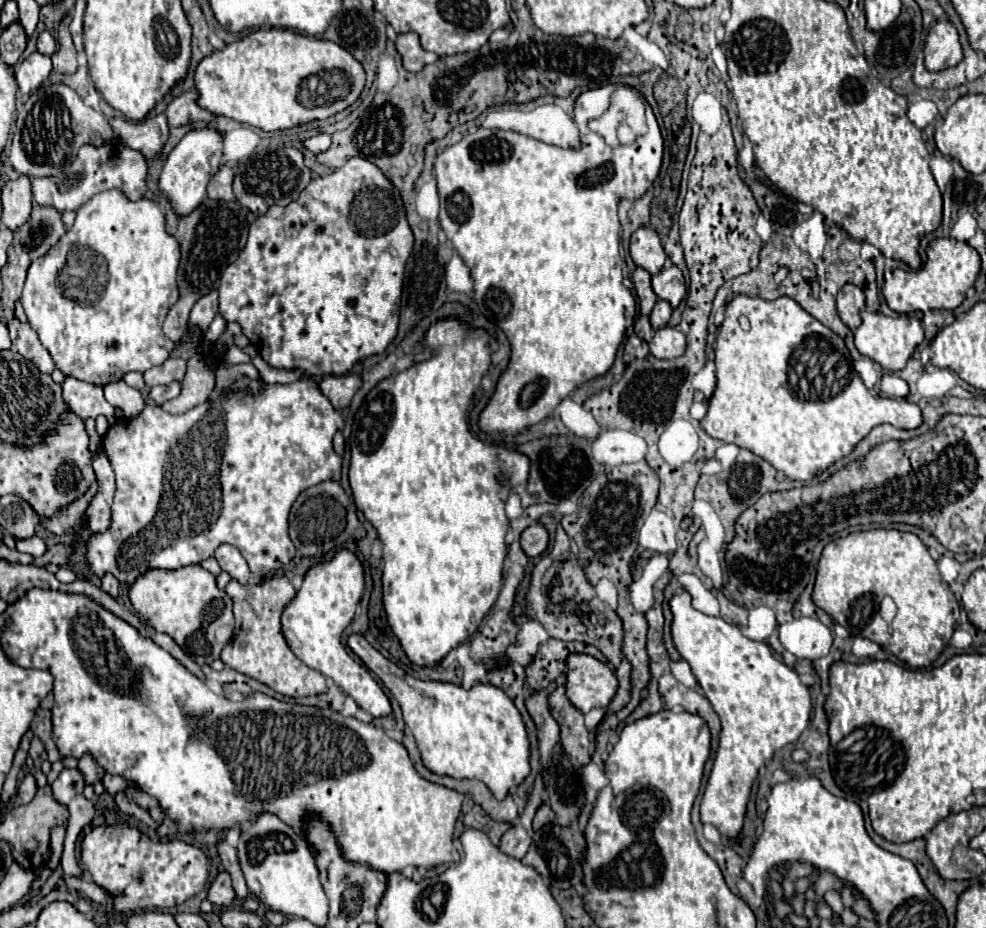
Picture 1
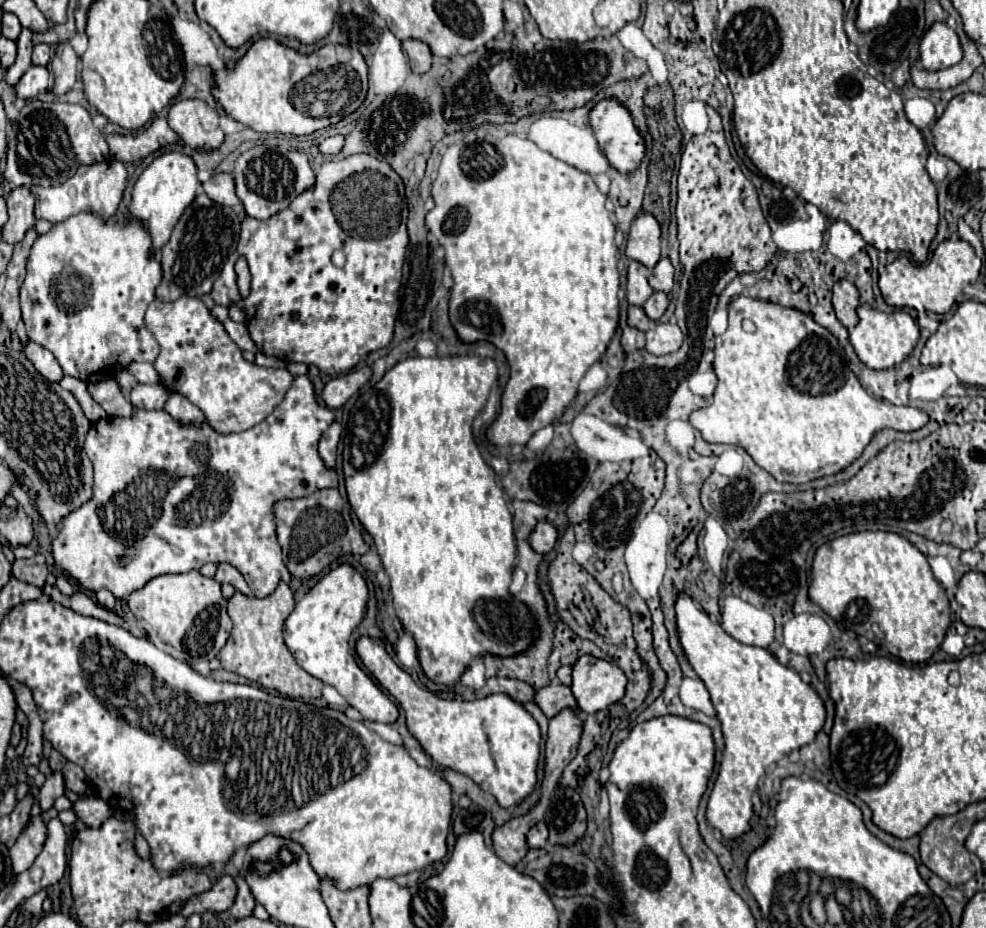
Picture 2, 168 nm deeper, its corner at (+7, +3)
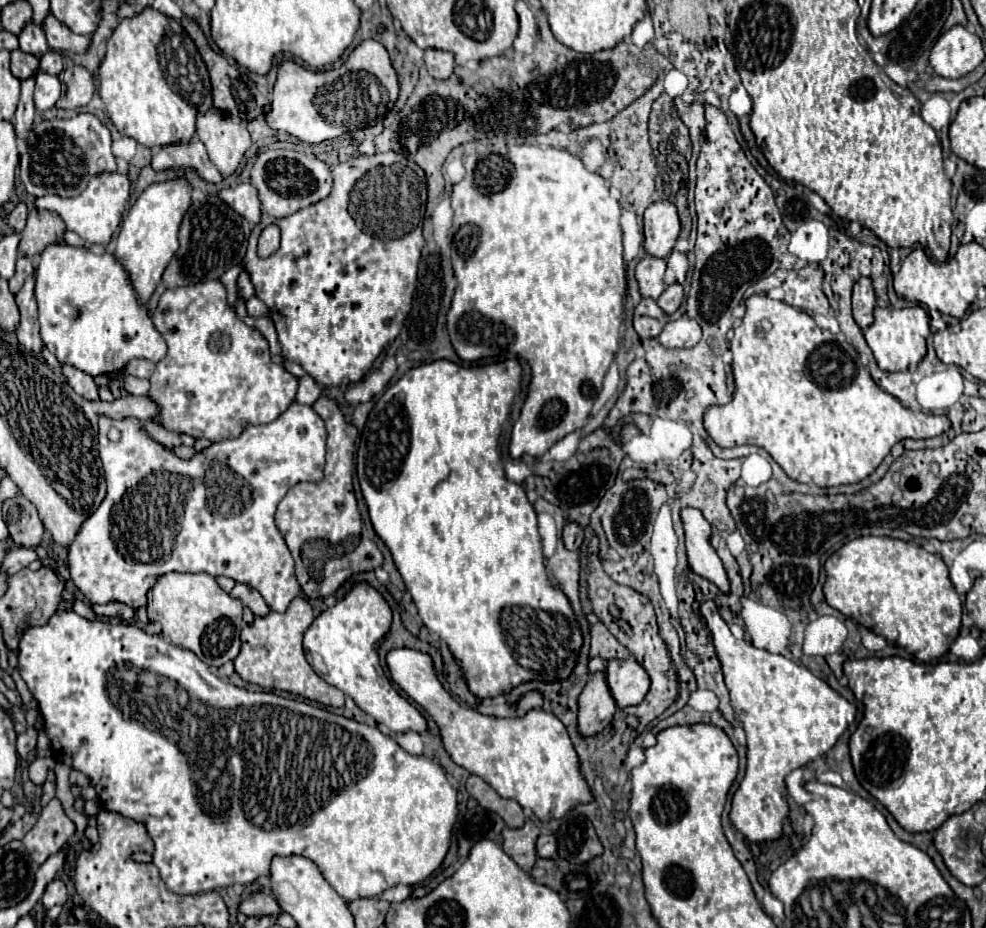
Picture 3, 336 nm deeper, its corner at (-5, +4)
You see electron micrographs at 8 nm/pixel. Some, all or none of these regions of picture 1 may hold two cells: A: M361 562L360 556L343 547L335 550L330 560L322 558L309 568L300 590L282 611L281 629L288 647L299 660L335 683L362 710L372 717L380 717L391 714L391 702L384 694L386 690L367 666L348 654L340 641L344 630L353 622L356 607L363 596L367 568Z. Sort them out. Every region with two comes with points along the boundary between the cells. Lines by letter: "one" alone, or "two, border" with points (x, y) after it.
A: one

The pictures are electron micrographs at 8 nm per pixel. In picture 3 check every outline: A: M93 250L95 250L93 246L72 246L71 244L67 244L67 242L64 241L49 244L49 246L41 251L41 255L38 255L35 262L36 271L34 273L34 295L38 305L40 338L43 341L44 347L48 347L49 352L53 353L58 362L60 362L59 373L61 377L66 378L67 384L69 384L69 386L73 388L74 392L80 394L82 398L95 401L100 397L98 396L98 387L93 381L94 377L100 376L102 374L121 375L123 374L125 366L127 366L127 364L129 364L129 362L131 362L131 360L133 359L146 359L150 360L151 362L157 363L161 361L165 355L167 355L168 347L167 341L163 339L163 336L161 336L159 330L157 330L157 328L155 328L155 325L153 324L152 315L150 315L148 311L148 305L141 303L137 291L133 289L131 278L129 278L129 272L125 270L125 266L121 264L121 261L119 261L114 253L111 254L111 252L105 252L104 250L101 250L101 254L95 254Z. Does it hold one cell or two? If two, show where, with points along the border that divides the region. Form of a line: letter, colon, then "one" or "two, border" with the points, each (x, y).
A: two, border (60, 363), (70, 363), (93, 377)

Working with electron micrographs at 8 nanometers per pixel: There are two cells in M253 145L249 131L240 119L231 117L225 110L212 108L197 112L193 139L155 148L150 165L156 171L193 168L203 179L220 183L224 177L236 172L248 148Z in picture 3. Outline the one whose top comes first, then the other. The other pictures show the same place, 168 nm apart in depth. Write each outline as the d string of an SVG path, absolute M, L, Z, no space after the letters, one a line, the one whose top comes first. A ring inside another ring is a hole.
M220 109L198 111L194 135L197 135L197 138L203 142L210 162L224 177L236 172L248 148L254 145L246 125L240 119L231 117L226 114L225 110Z
M197 135L188 142L181 141L155 148L152 156L150 165L153 170L193 168L203 179L211 183L220 183L224 180L224 176L210 162L207 149Z

